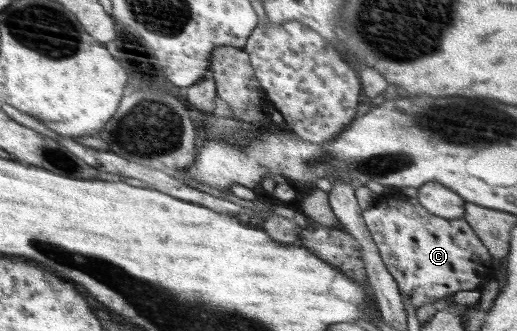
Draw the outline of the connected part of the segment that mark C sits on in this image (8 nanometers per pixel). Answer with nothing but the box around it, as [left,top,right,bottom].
[363,198,498,308]

